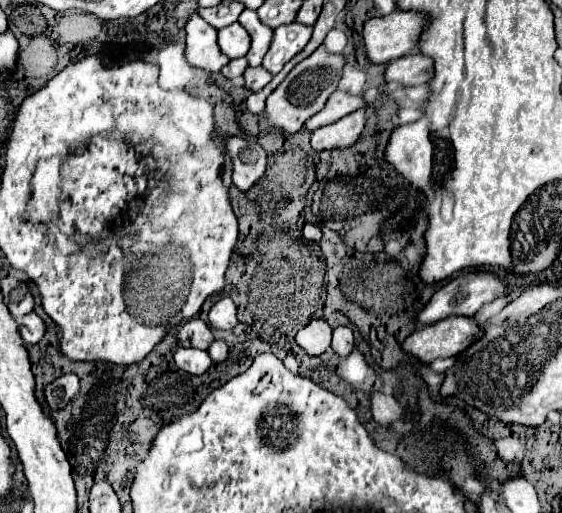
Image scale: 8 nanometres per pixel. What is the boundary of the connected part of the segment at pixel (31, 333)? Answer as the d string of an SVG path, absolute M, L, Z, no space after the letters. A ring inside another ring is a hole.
M31 312L19 320L19 330L21 330L25 344L37 344L45 336L47 326L35 312Z

